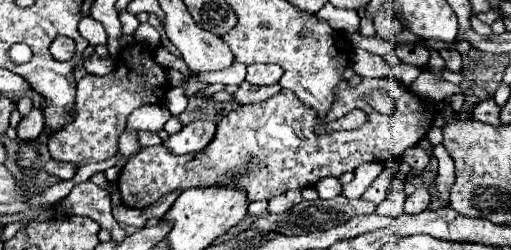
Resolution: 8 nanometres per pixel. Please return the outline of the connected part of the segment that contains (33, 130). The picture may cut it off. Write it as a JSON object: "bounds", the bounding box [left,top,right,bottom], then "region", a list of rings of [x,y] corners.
{"bounds":[16,112,44,140],"region":[[[38,112],[22,118],[20,126],[16,128],[20,140],[34,140],[42,134],[42,130],[44,130],[44,116],[38,114]]]}

